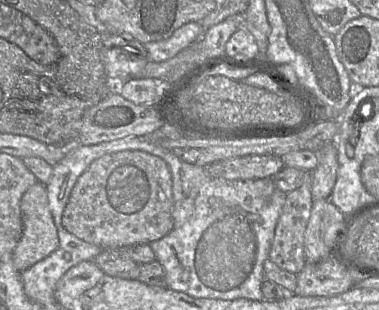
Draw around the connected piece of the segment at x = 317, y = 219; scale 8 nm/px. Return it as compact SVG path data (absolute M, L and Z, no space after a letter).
M330 199L313 202L304 235L306 263L317 263L329 258L330 248L344 216Z

